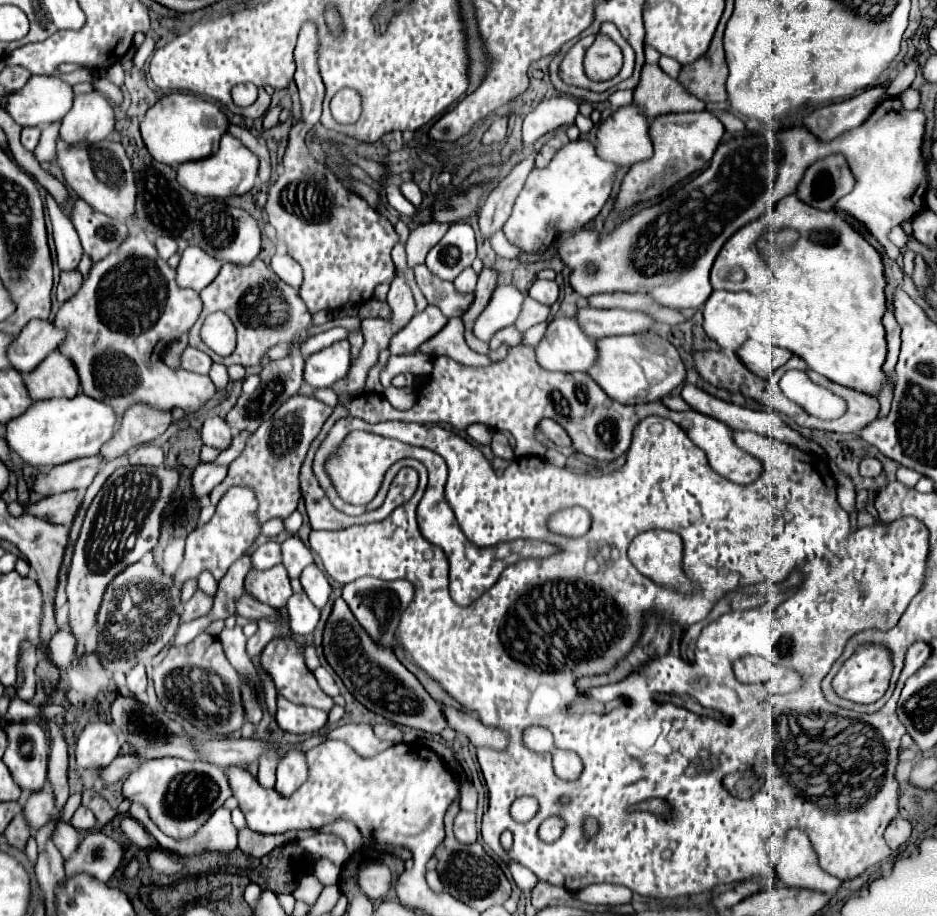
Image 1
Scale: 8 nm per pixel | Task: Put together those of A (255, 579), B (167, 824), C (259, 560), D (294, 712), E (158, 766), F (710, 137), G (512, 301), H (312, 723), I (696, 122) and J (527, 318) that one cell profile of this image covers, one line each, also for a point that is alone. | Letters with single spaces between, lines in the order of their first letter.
A
B E
C
D H
F I
G
J

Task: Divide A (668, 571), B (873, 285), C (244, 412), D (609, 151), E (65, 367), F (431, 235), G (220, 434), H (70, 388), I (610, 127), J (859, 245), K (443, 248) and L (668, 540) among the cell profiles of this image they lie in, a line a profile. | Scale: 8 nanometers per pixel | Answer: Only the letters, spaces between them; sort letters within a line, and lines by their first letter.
A L
B J
C
D I
E H
F
G
K

